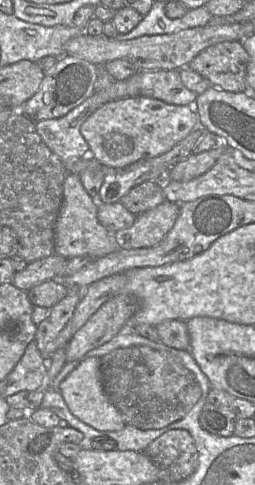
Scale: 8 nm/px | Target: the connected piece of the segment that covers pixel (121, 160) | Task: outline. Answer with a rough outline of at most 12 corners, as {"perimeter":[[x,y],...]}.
{"perimeter":[[105,103],[80,131],[115,171],[162,155],[197,126],[193,105]]}

